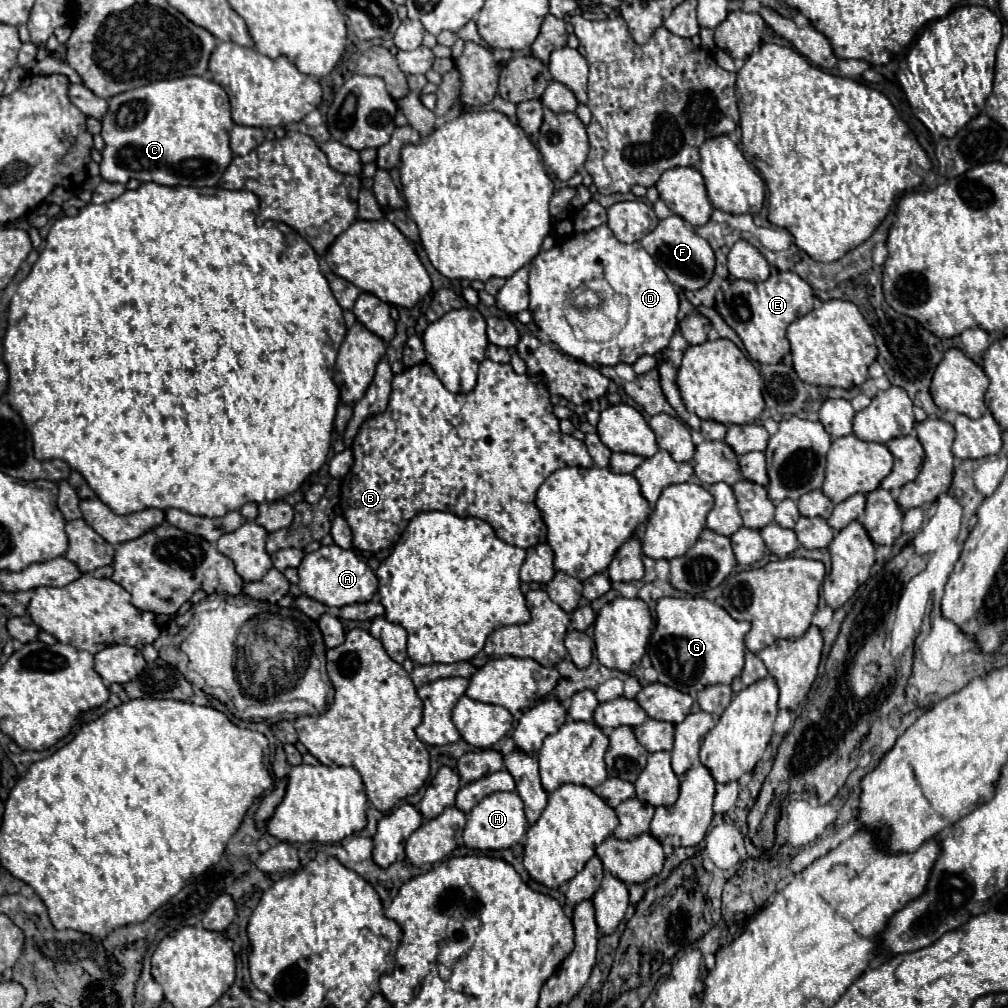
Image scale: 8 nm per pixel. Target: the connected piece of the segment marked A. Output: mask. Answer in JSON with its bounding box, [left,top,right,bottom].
[298,544,378,610]

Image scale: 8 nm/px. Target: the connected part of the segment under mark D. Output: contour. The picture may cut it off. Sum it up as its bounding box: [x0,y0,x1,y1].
[518,224,678,366]

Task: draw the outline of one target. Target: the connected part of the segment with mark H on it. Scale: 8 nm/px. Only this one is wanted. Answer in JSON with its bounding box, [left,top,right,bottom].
[462,792,528,850]

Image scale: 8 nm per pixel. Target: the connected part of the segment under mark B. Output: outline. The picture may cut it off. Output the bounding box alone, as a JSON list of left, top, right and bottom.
[340,360,594,552]

